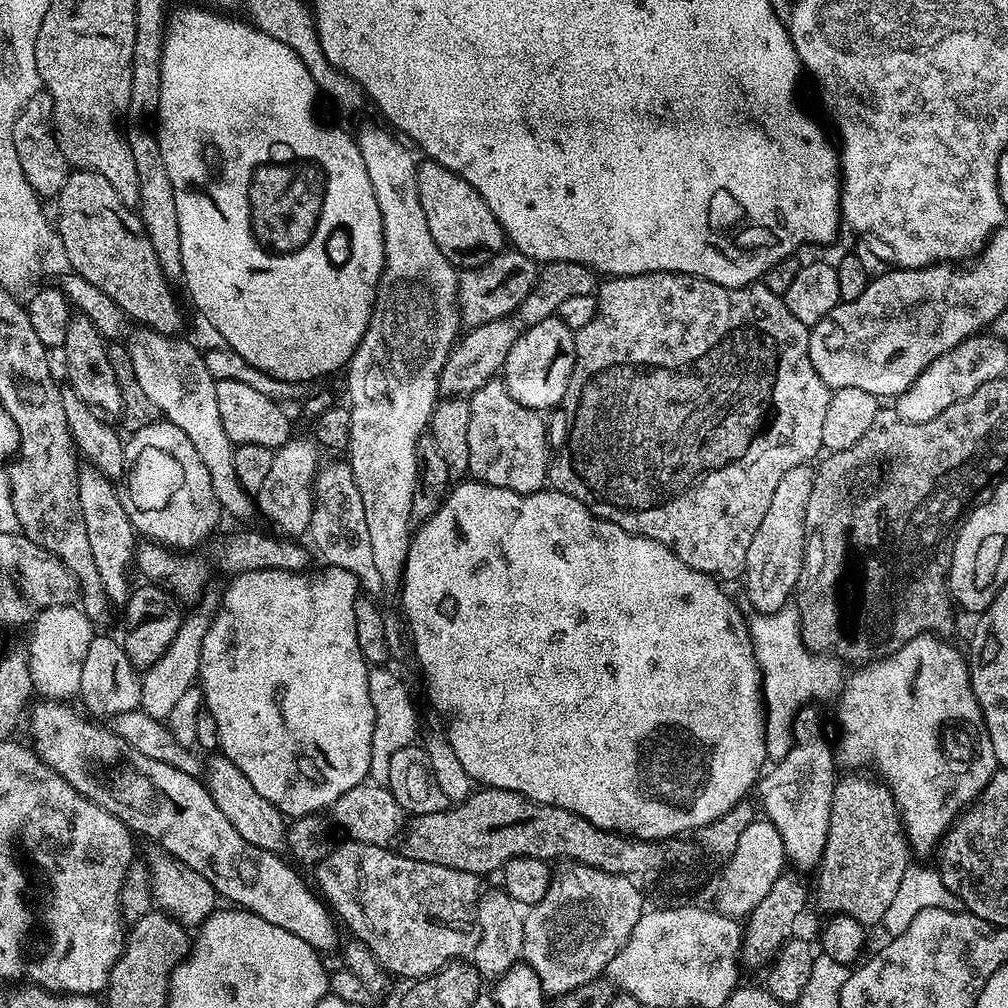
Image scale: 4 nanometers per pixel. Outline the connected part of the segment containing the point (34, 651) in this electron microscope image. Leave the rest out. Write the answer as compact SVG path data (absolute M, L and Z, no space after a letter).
M76 606L47 608L36 617L30 628L32 641L27 641L26 647L32 686L41 697L68 702L79 693L82 662L86 659L86 650L90 650L94 635L92 628L94 621Z

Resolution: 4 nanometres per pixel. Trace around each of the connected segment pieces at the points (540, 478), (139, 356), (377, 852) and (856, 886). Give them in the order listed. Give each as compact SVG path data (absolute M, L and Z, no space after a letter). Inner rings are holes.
M503 379L487 380L468 400L470 462L467 475L491 488L514 490L525 496L548 484L548 424L535 408L522 406L506 390Z
M145 327L139 331L126 347L143 392L158 406L161 417L178 426L193 443L210 473L210 486L214 486L214 498L218 498L221 509L236 520L250 519L252 512L254 516L254 500L234 474L234 445L226 438L219 417L217 381L210 374L205 353L200 353L190 341L180 340L184 338L179 335L163 336Z
M351 838L343 842L345 844L337 848L335 845L322 863L315 865L316 882L320 886L318 890L342 924L344 919L343 927L348 927L351 935L376 955L385 973L393 977L405 976L408 982L415 982L434 975L447 964L471 957L480 941L476 910L482 895L481 877L466 870L415 860L399 851L392 852L391 847L363 844Z
M860 772L847 773L836 781L832 791L830 826L827 827L827 842L823 858L818 865L818 886L814 888L814 898L828 914L841 914L853 917L860 924L879 925L889 907L904 872L910 865L910 845L904 835L892 794L883 781L875 777L860 775Z

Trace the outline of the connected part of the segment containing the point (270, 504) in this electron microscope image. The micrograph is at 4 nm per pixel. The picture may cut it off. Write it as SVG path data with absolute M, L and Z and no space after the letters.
M293 438L281 448L275 449L270 462L270 470L262 482L262 490L254 496L259 515L261 512L266 519L272 520L273 526L281 528L284 531L281 533L288 538L299 537L299 532L307 533L308 524L311 522L314 501L313 484L322 464L320 452L316 449L315 442L317 441L312 440Z

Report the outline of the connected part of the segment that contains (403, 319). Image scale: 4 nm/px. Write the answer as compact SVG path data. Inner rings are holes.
M387 127L384 128L364 128L354 136L362 154L362 162L366 162L370 186L374 186L378 214L382 214L384 269L376 287L376 300L372 304L366 334L346 365L346 407L350 414L346 458L362 499L373 562L379 571L385 593L394 594L403 584L405 562L409 556L413 492L417 482L417 442L429 427L432 410L440 392L442 368L446 366L446 358L461 335L462 325L460 306L456 302L458 269L446 258L446 254L442 254L442 250L438 250L434 237L430 234L430 226L426 226L422 198L418 198L418 160L412 157L413 149L399 135L393 134Z

